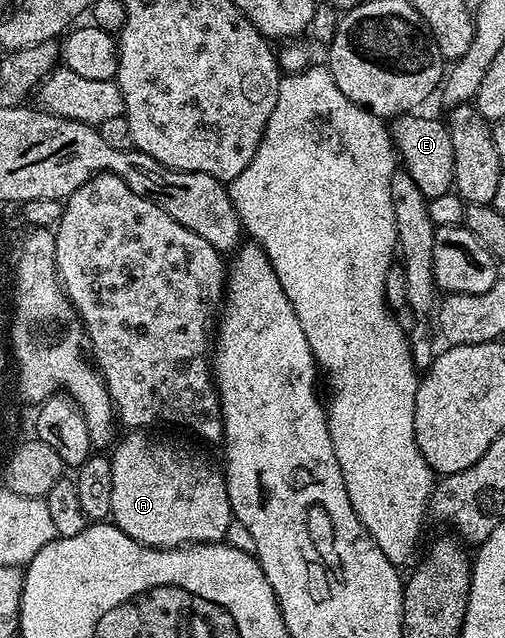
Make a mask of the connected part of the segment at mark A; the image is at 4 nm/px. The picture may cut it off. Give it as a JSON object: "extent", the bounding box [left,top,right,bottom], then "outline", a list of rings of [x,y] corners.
{"extent":[111,432,234,549],"outline":[[[129,432],[129,437],[121,436],[120,446],[118,441],[111,450],[111,520],[130,539],[155,549],[224,541],[234,518],[223,472],[198,450],[159,441],[148,433]]]}

